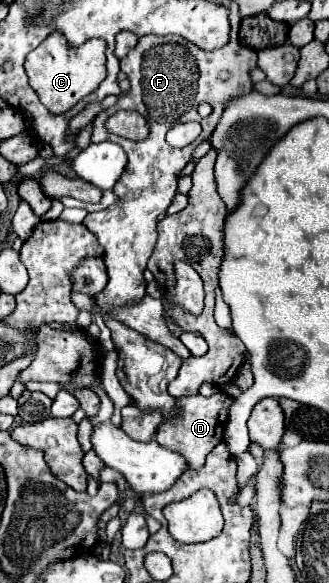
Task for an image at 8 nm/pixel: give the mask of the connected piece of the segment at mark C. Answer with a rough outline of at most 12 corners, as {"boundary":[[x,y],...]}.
{"boundary":[[53,33],[31,51],[29,85],[65,113],[105,75],[105,41]]}

